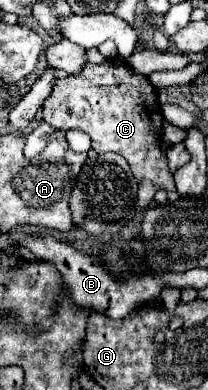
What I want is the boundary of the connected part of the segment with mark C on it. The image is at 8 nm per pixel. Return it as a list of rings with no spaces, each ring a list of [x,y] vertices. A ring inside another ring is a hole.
[[[111,58],[103,64],[85,64],[80,73],[57,79],[41,112],[43,122],[57,130],[79,128],[87,132],[91,136],[91,148],[97,154],[117,152],[129,162],[139,184],[139,212],[149,208],[157,190],[165,190],[169,202],[177,202],[181,198],[175,190],[173,172],[169,172],[165,154],[161,152],[163,112],[157,92],[149,78],[133,72],[127,62],[123,64],[119,58]]]

